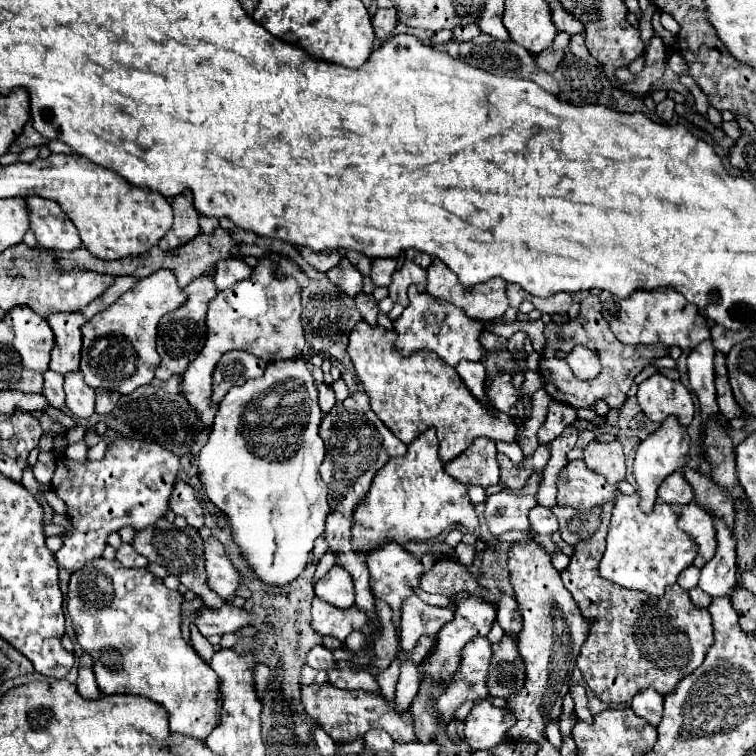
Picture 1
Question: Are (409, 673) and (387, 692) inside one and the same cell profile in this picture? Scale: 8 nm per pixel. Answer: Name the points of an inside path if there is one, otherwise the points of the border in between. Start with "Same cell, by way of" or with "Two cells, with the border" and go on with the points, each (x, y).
Two cells, with the border (393, 701), (395, 700), (395, 688), (399, 679), (401, 660)

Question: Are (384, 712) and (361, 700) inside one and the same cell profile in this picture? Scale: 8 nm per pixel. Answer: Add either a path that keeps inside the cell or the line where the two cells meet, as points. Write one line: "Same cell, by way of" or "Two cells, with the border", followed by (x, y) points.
Same cell, by way of (382, 707)

